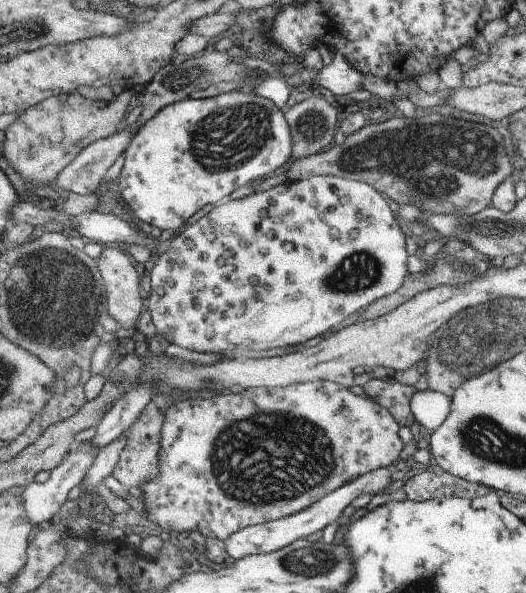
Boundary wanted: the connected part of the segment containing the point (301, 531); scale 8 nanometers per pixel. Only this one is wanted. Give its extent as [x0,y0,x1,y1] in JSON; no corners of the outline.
[223,468,394,561]

